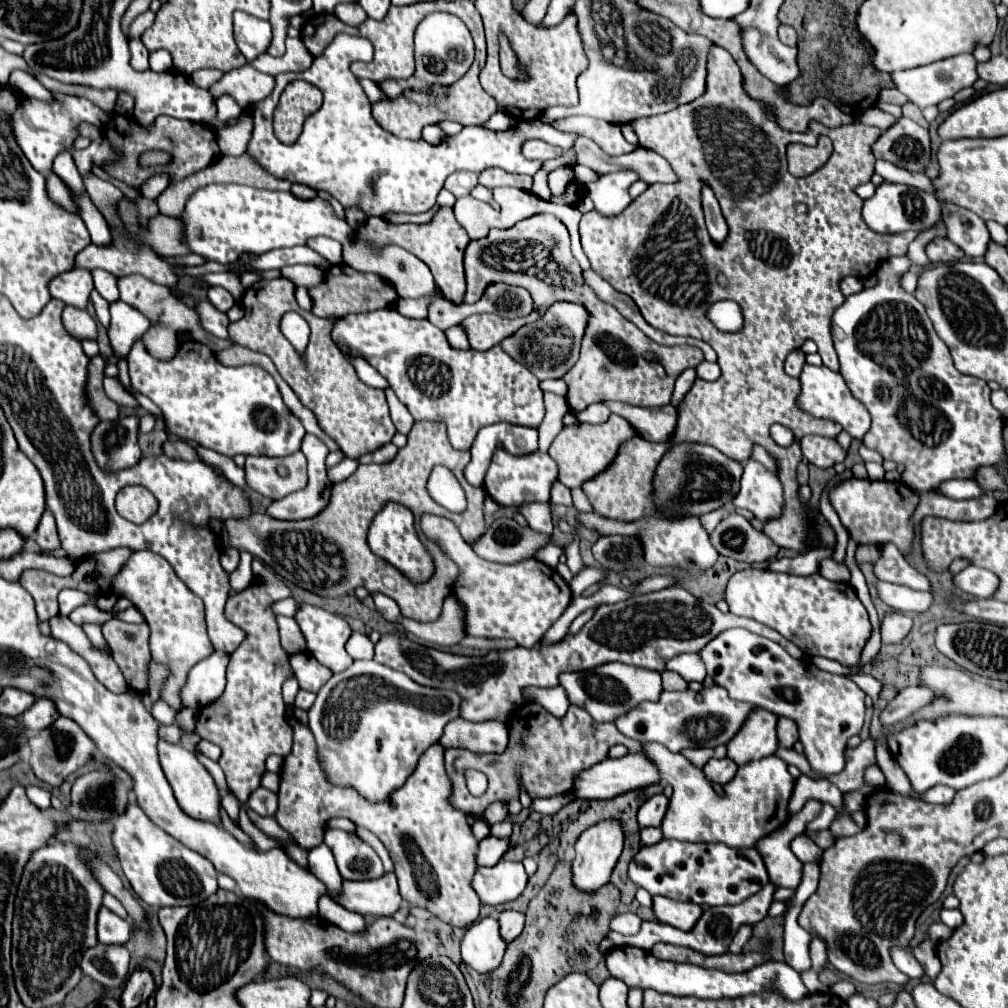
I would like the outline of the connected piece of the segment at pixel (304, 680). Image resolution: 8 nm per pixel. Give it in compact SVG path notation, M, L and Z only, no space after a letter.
M307 651L291 655L291 665L299 681L299 687L311 693L317 693L331 677L331 671L327 671L327 667L317 663L317 659Z

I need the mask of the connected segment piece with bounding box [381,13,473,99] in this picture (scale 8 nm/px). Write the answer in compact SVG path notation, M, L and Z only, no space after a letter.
M431 13L415 31L415 75L407 81L381 83L383 91L397 99L405 91L427 91L433 85L457 83L473 63L473 39L463 21L449 13Z

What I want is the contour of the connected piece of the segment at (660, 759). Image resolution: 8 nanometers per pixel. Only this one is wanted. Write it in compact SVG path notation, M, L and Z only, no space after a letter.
M647 743L643 753L655 759L661 779L673 787L673 797L661 823L663 839L689 843L721 841L731 847L755 847L761 837L779 829L789 819L787 803L793 793L795 779L789 775L787 763L777 755L743 765L727 787L723 787L725 795L719 797L713 787L707 785L703 771L693 767L681 753L667 751L667 747L659 747L657 743Z

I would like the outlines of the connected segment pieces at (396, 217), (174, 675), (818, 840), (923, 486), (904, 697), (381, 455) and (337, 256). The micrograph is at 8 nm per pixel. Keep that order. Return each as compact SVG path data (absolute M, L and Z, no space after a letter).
M435 204L431 211L422 214L407 214L407 213L388 213L385 219L391 223L417 223L423 224L431 220L431 217L440 209L439 204Z
M133 551L131 559L125 563L123 571L113 581L113 593L121 593L131 599L133 605L145 615L145 621L151 627L149 647L155 663L169 667L169 675L161 687L161 699L179 711L183 707L181 689L187 681L189 669L199 661L207 659L215 649L207 639L205 629L205 605L173 571L171 565L155 553Z
M829 829L818 831L818 832L810 832L806 830L805 833L809 835L811 839L813 839L813 841L823 850L830 847L834 843L834 840L835 840L834 836L832 835Z
M891 257L877 267L877 285L863 289L845 299L831 319L831 335L851 393L871 415L871 429L863 437L863 445L881 453L883 459L903 465L903 483L913 491L931 491L945 479L971 479L981 465L997 465L1003 461L1001 429L1004 419L993 407L991 389L983 379L963 375L955 369L949 347L933 329L925 307L901 287L901 275L909 271L907 257Z
M919 685L907 687L895 697L895 703L891 703L891 707L885 707L881 711L881 721L883 721L883 725L899 723L899 721L911 717L913 713L917 713L919 709L923 709L925 705L933 703L937 697L939 695L929 687L919 687Z
M389 443L387 447L381 447L379 451L373 451L371 455L359 457L359 463L389 463L389 461L395 459L397 451L399 451L399 449L397 449L393 443Z
M313 237L313 239L309 239L309 243L317 253L321 253L333 265L341 261L341 243L339 241L327 239L327 237Z

